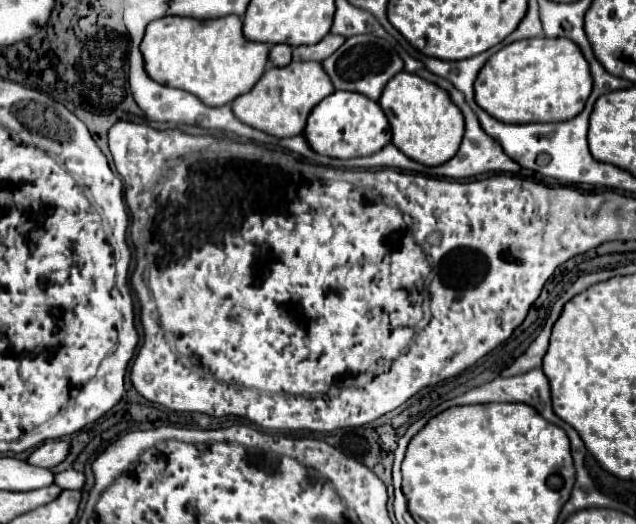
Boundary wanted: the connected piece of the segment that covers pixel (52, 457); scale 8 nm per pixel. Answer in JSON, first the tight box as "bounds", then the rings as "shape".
{"bounds":[28,440,70,468],"shape":[[[52,440],[52,442],[42,444],[38,450],[34,450],[28,462],[40,468],[54,468],[68,456],[68,452],[70,452],[68,440]]]}

